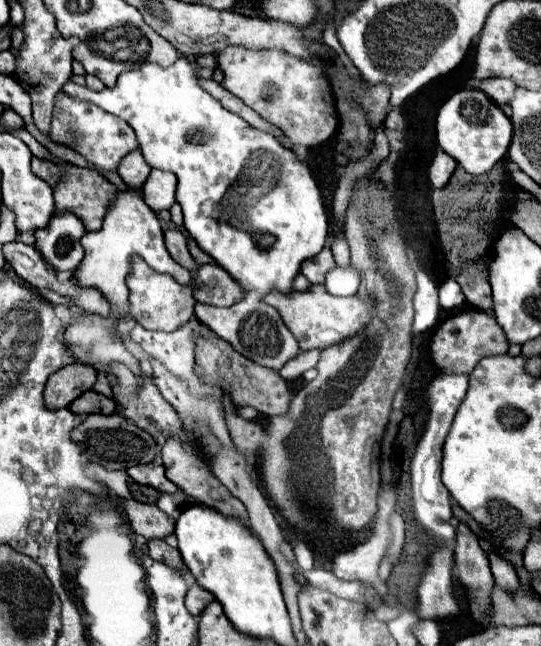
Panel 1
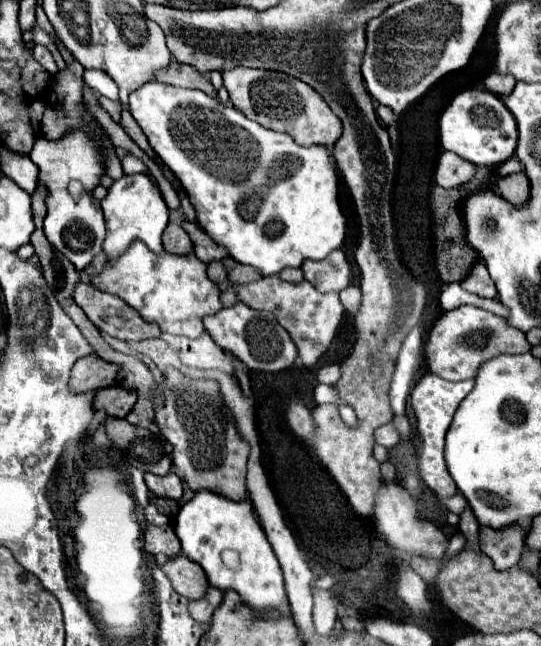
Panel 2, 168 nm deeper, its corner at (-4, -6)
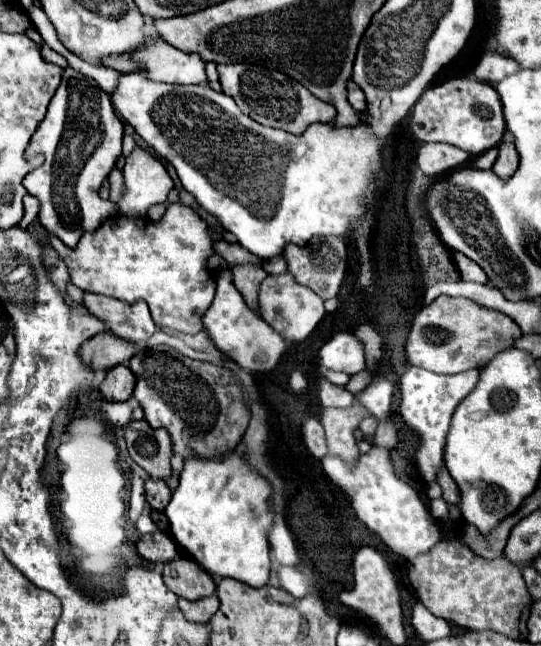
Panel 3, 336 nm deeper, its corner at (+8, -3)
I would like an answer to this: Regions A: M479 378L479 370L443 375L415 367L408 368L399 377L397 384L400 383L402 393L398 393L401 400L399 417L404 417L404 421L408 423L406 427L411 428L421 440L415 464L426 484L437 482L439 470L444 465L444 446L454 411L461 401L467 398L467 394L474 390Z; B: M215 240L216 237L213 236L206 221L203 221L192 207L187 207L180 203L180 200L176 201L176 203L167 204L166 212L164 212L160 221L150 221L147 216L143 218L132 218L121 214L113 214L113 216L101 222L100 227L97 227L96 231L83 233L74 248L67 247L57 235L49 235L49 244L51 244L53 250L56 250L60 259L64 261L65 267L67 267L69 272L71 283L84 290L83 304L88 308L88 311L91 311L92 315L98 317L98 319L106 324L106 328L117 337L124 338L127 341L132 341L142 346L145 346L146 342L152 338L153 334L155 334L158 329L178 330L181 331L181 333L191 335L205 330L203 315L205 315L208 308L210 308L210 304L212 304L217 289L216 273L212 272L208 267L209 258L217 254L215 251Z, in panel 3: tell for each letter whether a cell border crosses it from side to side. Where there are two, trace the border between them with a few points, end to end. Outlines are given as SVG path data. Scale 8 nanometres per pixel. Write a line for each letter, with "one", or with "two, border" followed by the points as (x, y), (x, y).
A: one
B: two, border (85, 292), (106, 294), (127, 303), (142, 299), (158, 328)

